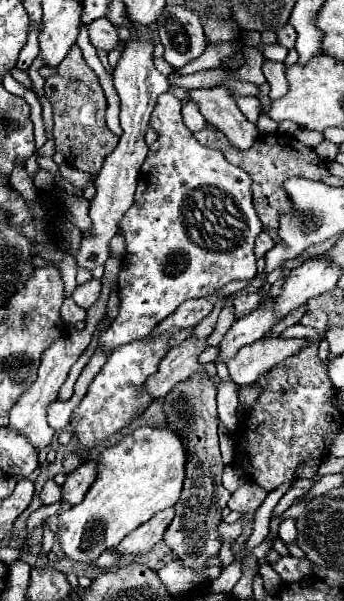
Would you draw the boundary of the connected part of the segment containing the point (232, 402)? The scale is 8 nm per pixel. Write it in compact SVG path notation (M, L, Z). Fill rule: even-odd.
M221 381L219 383L219 393L217 393L217 411L221 423L229 429L235 431L239 425L239 387L233 381Z

